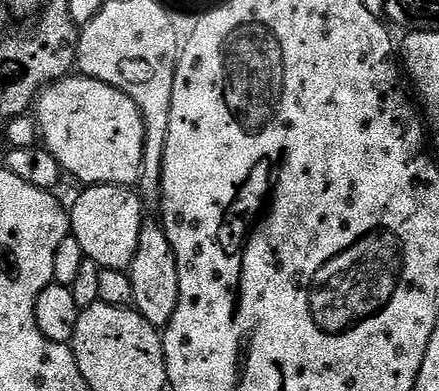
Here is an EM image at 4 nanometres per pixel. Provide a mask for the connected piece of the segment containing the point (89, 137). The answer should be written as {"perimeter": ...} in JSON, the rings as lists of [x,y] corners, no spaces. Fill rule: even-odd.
{"perimeter":[[[70,74],[37,97],[35,119],[43,146],[57,159],[62,173],[70,172],[82,180],[82,185],[118,184],[127,188],[141,177],[141,164],[147,158],[147,129],[127,94],[90,76]]]}

